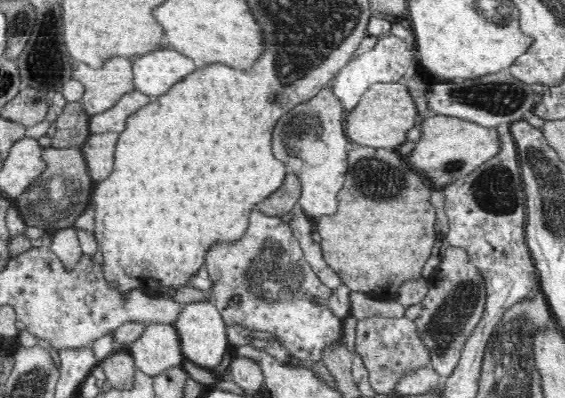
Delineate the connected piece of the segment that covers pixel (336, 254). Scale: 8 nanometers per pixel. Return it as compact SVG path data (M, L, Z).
M349 141L348 145L348 168L344 175L344 183L336 195L336 211L319 216L319 219L315 219L313 227L319 235L319 247L325 262L351 292L363 292L371 297L391 300L404 281L425 278L422 277L422 265L433 251L434 239L438 236L435 232L437 213L429 202L431 193L437 190L437 187L432 187L418 171L404 165L393 151L353 141Z

